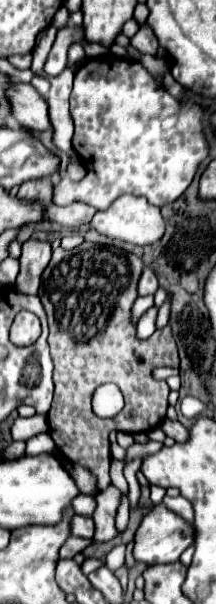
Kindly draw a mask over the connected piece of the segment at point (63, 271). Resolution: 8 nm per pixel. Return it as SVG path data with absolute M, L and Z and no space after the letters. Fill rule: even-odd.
M83 242L81 246L69 252L63 248L53 250L53 260L45 268L43 278L41 278L41 288L39 288L39 298L49 318L49 348L51 348L51 356L55 362L55 372L53 372L55 396L53 396L53 404L49 410L49 428L51 428L49 434L65 458L79 462L81 466L97 474L101 490L109 486L109 462L111 462L109 432L111 430L147 432L155 428L161 422L161 418L165 418L169 386L167 382L153 380L151 370L157 366L171 366L171 368L179 366L177 344L173 340L169 326L165 326L163 330L157 330L147 340L137 340L135 328L129 322L131 306L137 298L137 280L141 276L141 270L143 270L143 262L135 254L129 254L113 246ZM95 308L109 308L109 316L97 332L95 332L95 322L99 324L99 318L95 320ZM105 382L117 384L125 396L123 412L107 420L97 418L91 410L91 396L95 388Z

